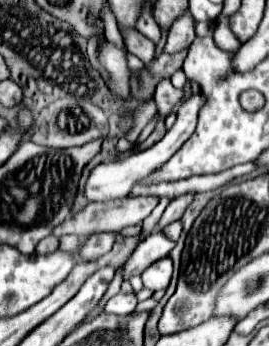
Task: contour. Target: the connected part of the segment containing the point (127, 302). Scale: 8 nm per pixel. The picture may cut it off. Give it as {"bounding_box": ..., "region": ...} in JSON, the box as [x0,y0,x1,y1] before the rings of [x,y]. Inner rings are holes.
{"bounding_box":[105,293,137,315],"region":[[[117,293],[115,297],[111,297],[105,305],[105,311],[107,313],[115,313],[115,315],[131,315],[137,307],[137,297],[135,293]]]}

